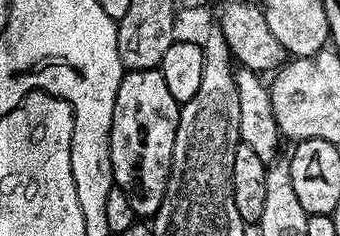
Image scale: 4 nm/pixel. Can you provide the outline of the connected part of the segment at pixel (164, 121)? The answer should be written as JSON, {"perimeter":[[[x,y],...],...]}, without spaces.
{"perimeter":[[[161,70],[126,75],[122,80],[120,93],[116,97],[116,113],[112,113],[112,165],[116,182],[128,189],[132,201],[136,201],[140,209],[157,208],[162,202],[162,192],[170,170],[172,139],[176,133],[179,106],[179,100],[174,98],[172,89],[168,89]]]}

